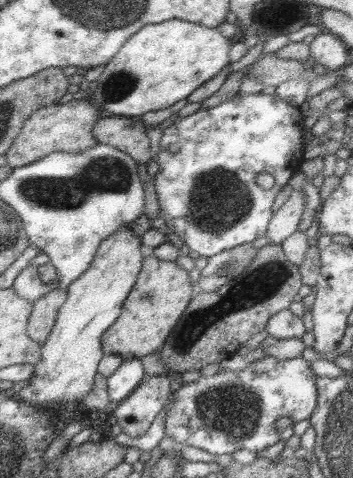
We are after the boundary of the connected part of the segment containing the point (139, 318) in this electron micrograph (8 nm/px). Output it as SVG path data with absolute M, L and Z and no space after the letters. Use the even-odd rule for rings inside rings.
M154 255L144 257L119 317L100 336L102 353L112 353L123 360L129 360L157 352L174 325L177 325L195 292L186 270L176 266L174 262L162 261Z

